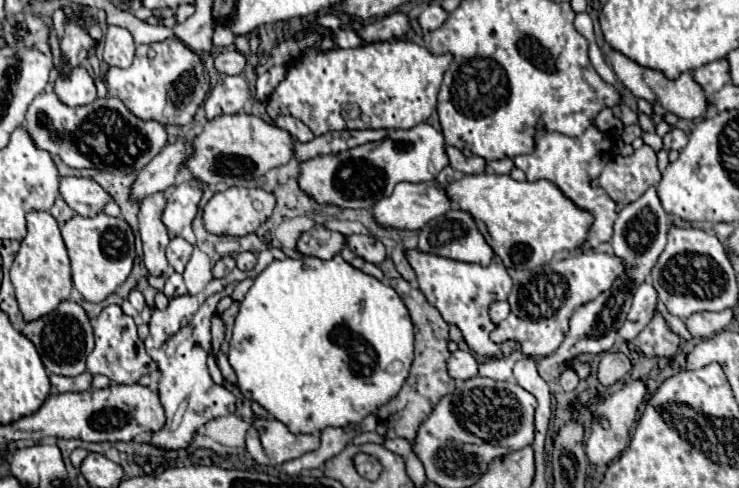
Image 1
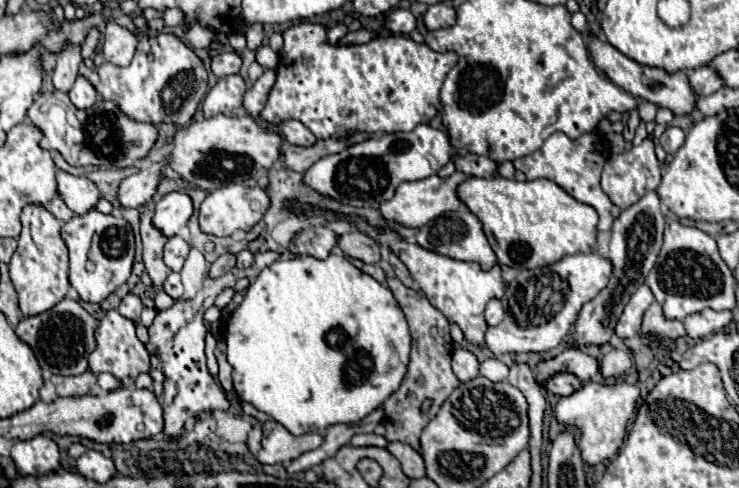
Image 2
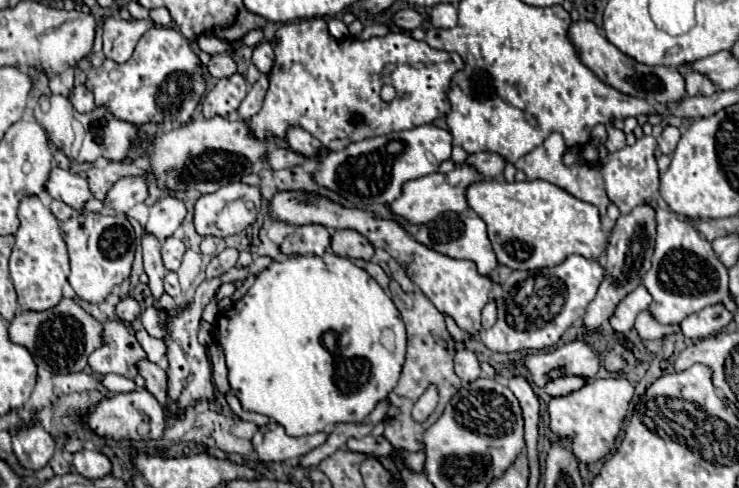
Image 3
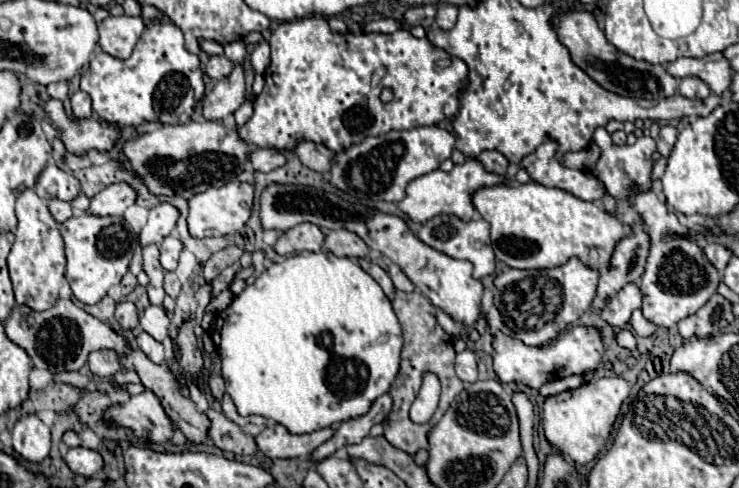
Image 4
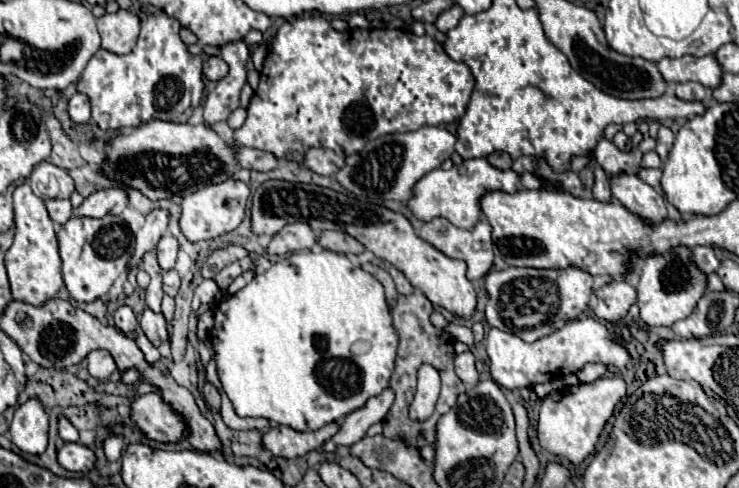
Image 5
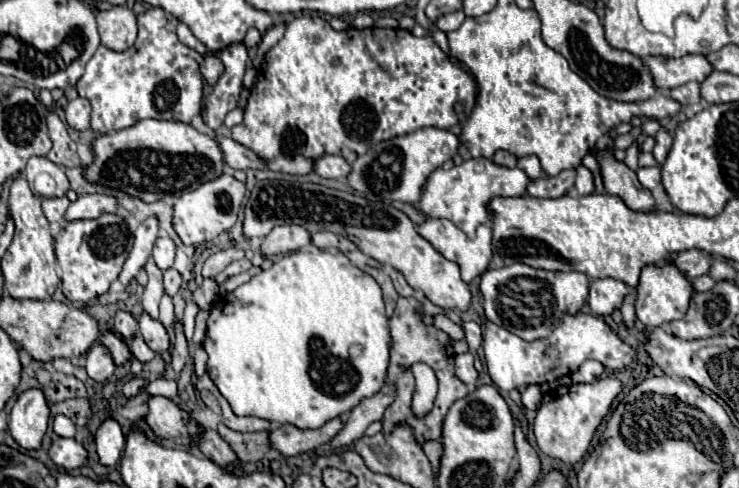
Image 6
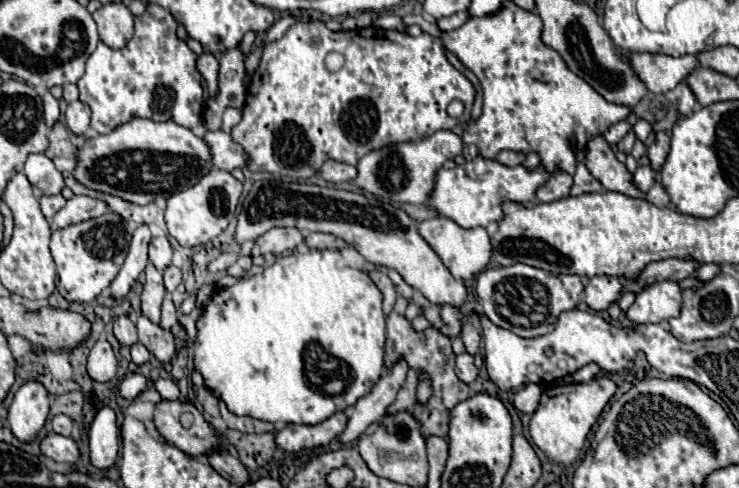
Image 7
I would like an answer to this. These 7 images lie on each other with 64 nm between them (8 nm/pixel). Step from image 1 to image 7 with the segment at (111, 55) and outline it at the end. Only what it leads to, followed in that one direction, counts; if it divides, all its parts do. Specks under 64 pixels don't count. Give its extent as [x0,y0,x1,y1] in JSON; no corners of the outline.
[92,2,134,48]

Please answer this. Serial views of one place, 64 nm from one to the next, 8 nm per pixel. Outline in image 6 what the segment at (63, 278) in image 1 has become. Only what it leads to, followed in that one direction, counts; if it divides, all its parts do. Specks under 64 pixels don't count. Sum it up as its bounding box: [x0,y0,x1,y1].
[2,178,60,300]

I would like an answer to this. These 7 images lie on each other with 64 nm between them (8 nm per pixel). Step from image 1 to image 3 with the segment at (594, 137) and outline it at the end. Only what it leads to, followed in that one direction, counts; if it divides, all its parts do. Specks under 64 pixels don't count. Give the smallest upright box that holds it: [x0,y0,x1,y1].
[516,132,610,216]

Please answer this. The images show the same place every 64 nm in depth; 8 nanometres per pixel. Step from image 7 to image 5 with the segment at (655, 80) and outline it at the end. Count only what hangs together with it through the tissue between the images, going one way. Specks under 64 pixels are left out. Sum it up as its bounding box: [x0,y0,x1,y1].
[658,54,722,90]

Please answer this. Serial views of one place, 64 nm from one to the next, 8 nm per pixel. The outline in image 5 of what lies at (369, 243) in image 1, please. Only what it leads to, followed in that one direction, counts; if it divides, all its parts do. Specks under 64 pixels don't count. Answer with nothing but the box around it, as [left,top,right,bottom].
[318,232,366,254]

